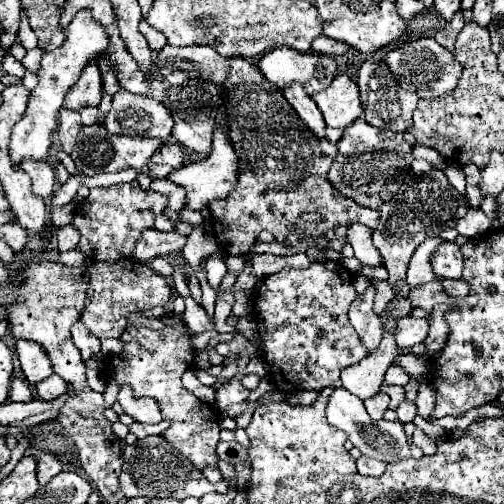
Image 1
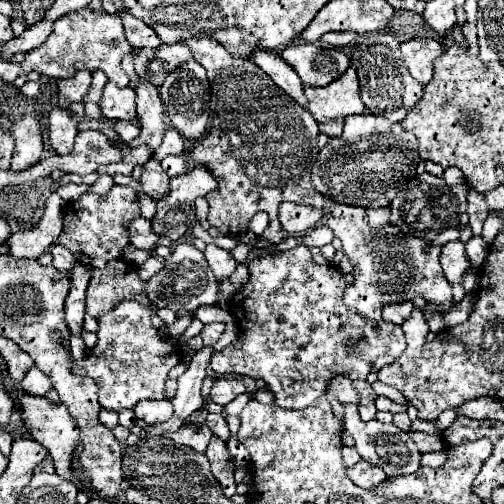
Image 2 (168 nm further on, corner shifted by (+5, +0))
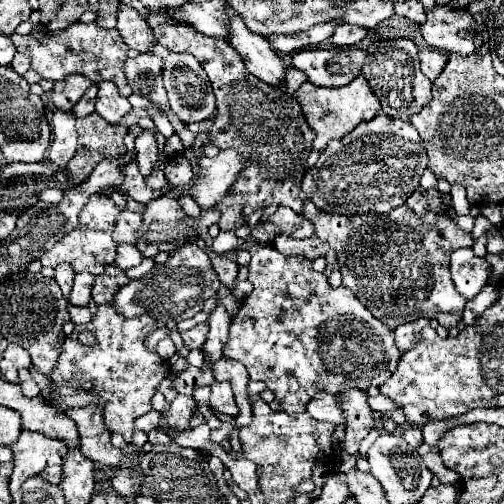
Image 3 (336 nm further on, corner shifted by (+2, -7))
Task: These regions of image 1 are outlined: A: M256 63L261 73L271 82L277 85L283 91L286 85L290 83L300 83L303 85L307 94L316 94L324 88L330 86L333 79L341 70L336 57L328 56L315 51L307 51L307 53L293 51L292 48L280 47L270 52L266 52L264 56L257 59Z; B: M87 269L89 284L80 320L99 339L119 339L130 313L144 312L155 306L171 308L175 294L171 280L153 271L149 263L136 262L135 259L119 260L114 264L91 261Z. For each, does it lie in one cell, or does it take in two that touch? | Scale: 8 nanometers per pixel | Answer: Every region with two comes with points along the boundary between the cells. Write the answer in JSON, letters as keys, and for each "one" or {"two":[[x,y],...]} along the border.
{"A":"one","B":"one"}

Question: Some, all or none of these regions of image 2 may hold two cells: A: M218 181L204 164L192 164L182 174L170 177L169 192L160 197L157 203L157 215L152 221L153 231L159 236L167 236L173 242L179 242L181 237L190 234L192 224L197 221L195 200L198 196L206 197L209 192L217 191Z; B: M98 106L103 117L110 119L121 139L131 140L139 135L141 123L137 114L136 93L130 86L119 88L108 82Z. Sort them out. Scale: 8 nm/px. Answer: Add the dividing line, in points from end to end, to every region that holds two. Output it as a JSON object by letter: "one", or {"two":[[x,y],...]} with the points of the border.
{"A":"one","B":{"two":[[110,120],[130,121],[139,130]]}}

